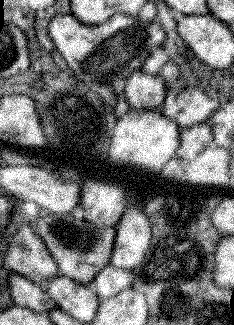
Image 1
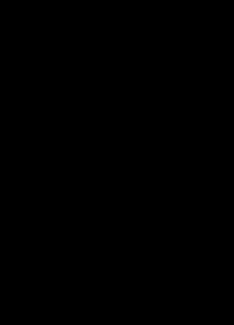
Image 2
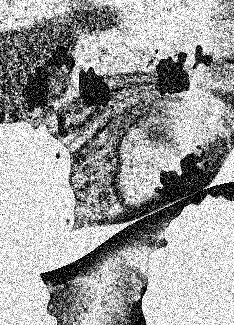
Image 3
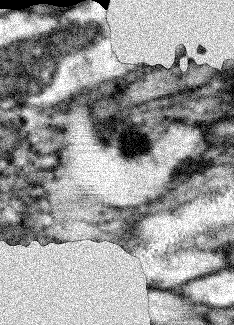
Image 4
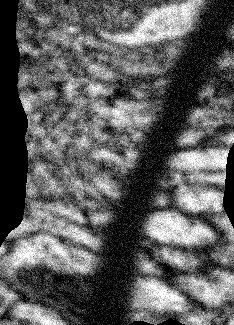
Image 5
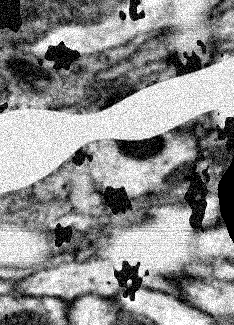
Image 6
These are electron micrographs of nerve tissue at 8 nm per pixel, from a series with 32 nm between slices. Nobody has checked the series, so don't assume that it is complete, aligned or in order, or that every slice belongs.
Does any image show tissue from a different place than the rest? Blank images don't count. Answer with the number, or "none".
1

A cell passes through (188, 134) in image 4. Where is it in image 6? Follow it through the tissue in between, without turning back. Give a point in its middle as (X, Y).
(148, 160)

